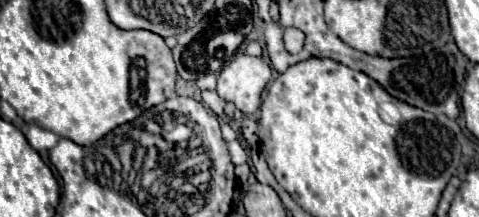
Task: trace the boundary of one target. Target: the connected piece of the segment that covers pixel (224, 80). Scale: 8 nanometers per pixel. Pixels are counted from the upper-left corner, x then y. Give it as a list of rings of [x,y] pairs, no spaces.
[[[236,54],[234,58],[224,63],[220,76],[218,76],[216,92],[222,100],[234,102],[236,108],[240,108],[240,110],[254,108],[252,112],[256,112],[260,108],[260,94],[266,88],[270,76],[272,76],[272,70],[262,58],[254,58],[254,56],[248,56],[248,54]]]

